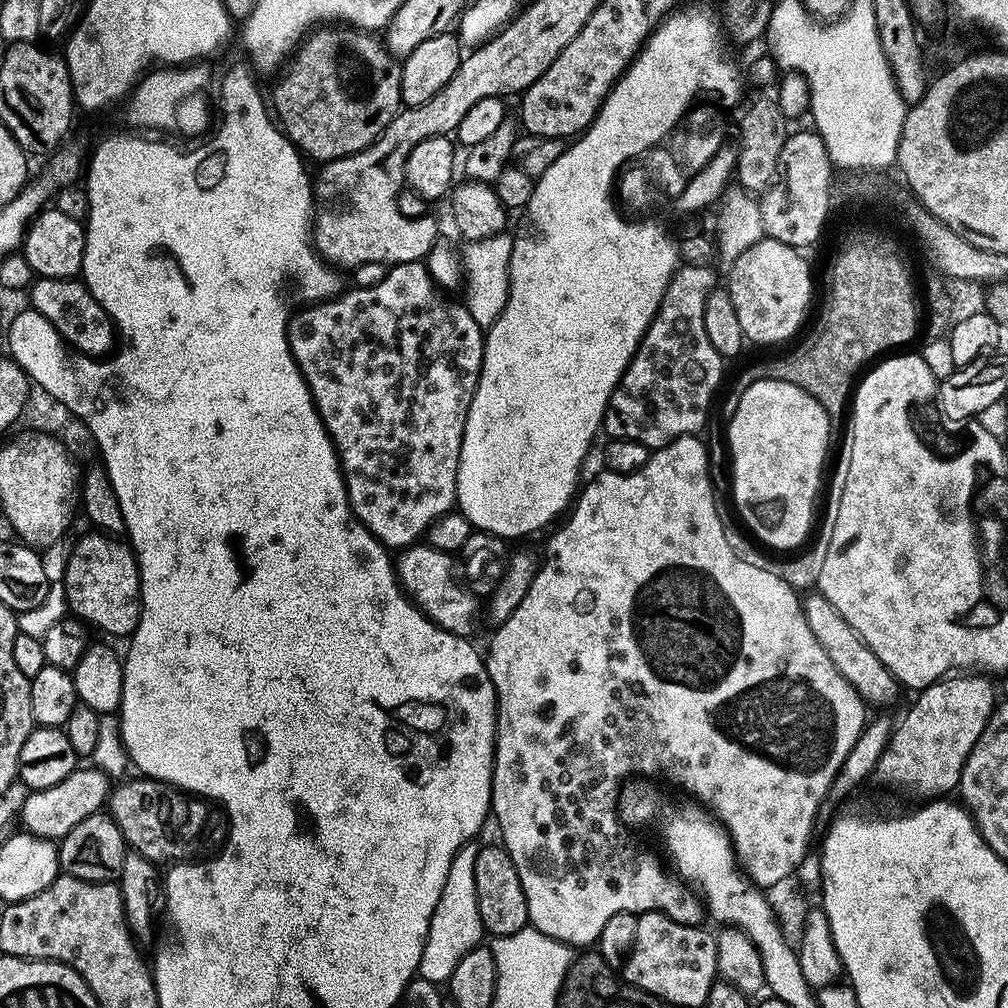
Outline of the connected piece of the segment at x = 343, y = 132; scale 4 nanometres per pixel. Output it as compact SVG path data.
M351 26L317 27L301 39L290 57L287 68L288 73L285 76L275 77L277 80L272 88L270 108L289 142L309 161L337 160L361 152L363 148L369 148L380 137L382 130L386 130L396 113L401 111L401 65L397 57L387 51L385 45L373 33Z

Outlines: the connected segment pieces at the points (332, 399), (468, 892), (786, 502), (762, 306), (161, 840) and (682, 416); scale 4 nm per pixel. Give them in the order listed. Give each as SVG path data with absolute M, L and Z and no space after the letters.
M415 260L389 267L385 272L388 273L369 288L352 288L349 292L344 290L321 303L297 311L288 321L288 345L294 362L312 395L316 413L324 423L324 429L327 430L333 447L336 448L336 455L340 457L344 488L348 492L348 504L352 507L352 512L357 520L368 529L369 534L380 541L385 548L403 550L409 544L417 543L427 533L429 526L438 517L453 511L456 504L456 479L458 478L462 438L466 430L470 402L474 398L480 381L480 371L484 361L485 333L478 326L478 322L470 318L468 309L463 303L455 304L454 301L444 297L447 295L437 284L436 279L428 273L427 263Z
M475 843L464 844L454 862L450 862L450 874L446 874L446 886L438 897L438 906L430 914L430 930L422 946L422 962L419 979L437 986L447 985L450 974L458 967L458 962L470 954L470 950L481 947L486 933L482 926L482 914L478 906L478 886L474 886L474 858L478 858L480 848Z
M759 380L742 394L727 423L728 444L732 447L732 496L740 511L739 519L744 519L748 523L747 531L761 545L769 544L764 545L769 549L798 547L812 528L812 507L820 488L820 471L828 456L830 421L826 410L822 410L820 403L798 386L781 380Z
M765 238L731 261L726 287L738 313L745 341L780 344L801 331L800 323L812 304L812 272L800 256L803 255L789 244Z
M139 778L111 789L107 811L122 830L124 843L157 866L204 862L224 846L228 835L226 816L215 803L189 794L162 780Z
M677 267L672 275L670 286L658 306L656 316L650 322L644 337L636 348L634 358L627 370L617 382L604 411L602 432L605 437L614 440L633 440L642 442L649 450L665 448L679 436L691 436L699 433L700 427L708 420L708 407L712 404L712 395L720 384L720 375L724 372L725 361L710 346L706 330L702 326L702 310L706 308L706 298L718 287L715 267Z

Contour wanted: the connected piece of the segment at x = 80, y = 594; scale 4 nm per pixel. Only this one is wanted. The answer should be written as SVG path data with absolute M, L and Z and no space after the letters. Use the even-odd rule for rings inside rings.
M91 535L82 537L73 546L64 564L62 583L67 611L89 629L97 628L108 636L131 637L140 621L140 571L136 554L119 539Z

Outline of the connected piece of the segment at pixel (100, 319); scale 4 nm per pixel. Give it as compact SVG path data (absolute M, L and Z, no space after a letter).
M40 278L30 289L31 307L50 321L58 334L75 351L83 352L93 358L104 358L113 351L114 329L112 321L102 310L102 306L92 296L92 291L79 279L59 280L58 278Z

